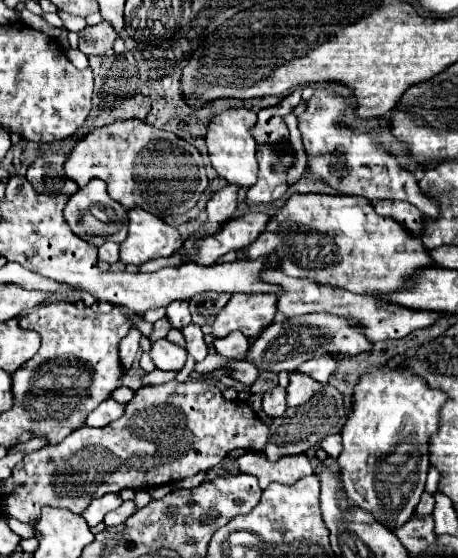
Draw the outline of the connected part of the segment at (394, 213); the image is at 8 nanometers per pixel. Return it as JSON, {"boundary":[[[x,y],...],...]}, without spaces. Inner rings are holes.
{"boundary":[[[377,201],[377,203],[373,203],[373,209],[379,215],[395,217],[395,221],[405,225],[407,231],[413,237],[419,237],[421,229],[425,229],[423,227],[423,213],[417,207],[409,205],[409,203],[401,203],[401,201]]]}

